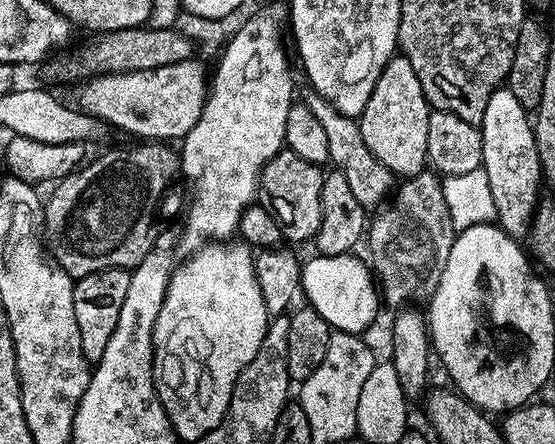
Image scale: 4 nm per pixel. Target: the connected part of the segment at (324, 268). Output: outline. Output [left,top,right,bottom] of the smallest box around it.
[301,253,380,335]

